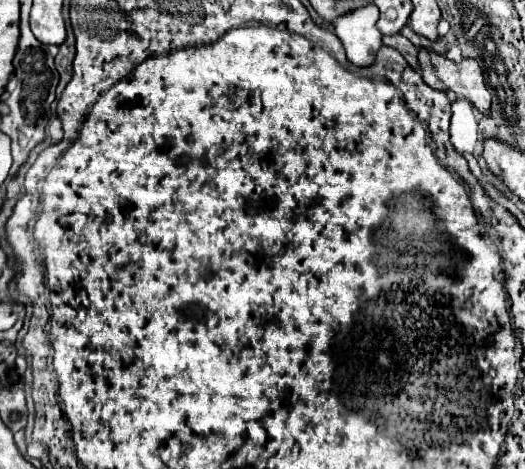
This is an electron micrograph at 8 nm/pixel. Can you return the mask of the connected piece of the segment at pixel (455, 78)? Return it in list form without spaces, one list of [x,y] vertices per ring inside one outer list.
[[[419,48],[419,64],[427,86],[469,100],[481,114],[491,112],[491,92],[487,90],[483,70],[475,60],[469,58],[455,64],[445,56]]]

